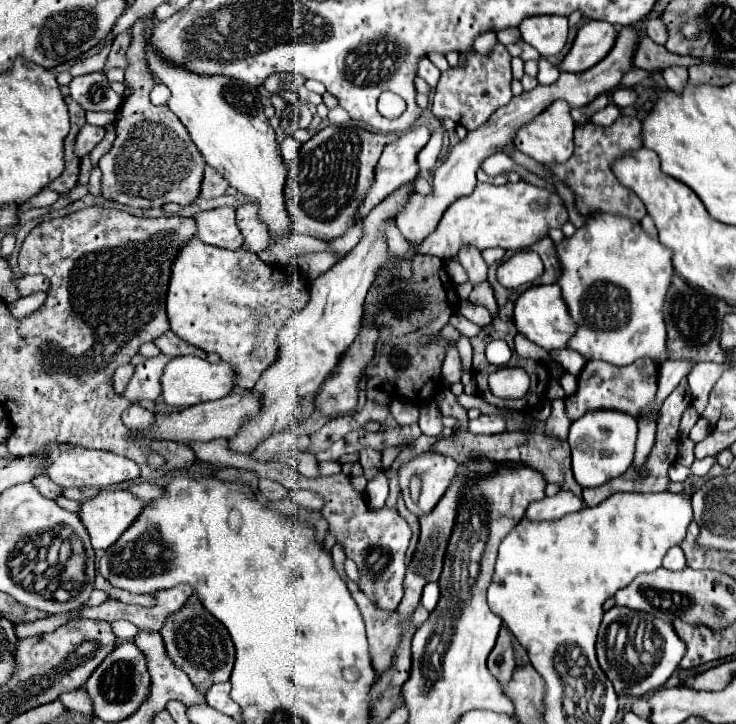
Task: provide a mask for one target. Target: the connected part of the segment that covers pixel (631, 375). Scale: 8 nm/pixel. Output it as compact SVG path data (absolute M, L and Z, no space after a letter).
M647 359L645 363L637 361L627 367L613 367L603 361L587 361L577 377L579 379L577 393L565 399L567 415L571 421L575 421L595 409L615 409L615 411L623 411L633 417L639 417L639 413L645 407L649 407L655 399L657 377L659 377L659 363L651 359Z

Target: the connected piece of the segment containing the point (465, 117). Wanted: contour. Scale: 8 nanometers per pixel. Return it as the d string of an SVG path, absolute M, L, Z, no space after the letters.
M495 43L493 51L489 55L479 55L475 51L469 51L465 59L447 71L441 73L441 79L435 87L435 97L431 111L435 117L451 117L457 121L457 125L463 125L465 129L477 129L481 127L499 107L507 105L511 101L511 55L507 53L503 43Z

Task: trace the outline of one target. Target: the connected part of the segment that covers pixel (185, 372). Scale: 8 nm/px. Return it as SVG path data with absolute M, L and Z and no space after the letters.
M175 357L163 369L161 387L163 387L161 397L167 405L185 409L195 403L213 401L231 393L231 389L235 387L235 373L231 371L231 365L227 365L225 361L209 363L207 359L199 359L199 357Z

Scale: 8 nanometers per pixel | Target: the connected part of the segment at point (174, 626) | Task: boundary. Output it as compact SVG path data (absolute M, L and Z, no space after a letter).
M191 595L177 613L167 617L161 635L163 635L167 655L175 661L175 665L179 665L179 669L183 669L189 675L191 683L197 687L201 695L205 695L211 685L229 681L233 661L235 661L233 641L227 629L211 613L203 609L203 605L195 595Z

